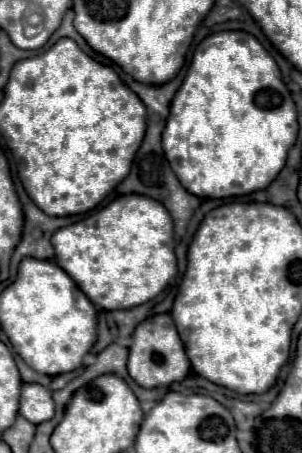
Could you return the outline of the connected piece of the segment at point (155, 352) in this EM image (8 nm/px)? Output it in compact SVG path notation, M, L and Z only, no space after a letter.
M155 314L147 320L143 320L135 332L133 332L133 344L129 348L129 360L127 370L131 378L143 386L143 388L157 388L157 386L169 386L173 382L181 382L189 372L189 358L185 354L185 348L179 340L179 334L175 330L173 318L169 314Z

